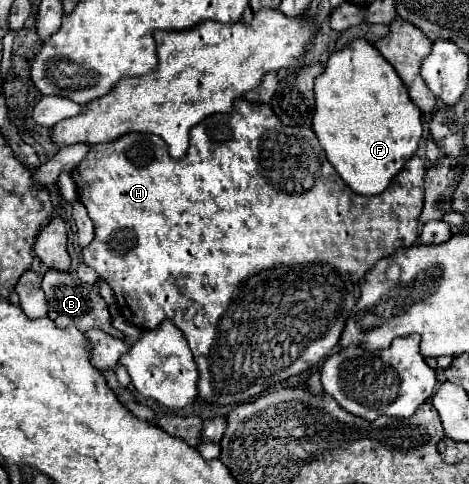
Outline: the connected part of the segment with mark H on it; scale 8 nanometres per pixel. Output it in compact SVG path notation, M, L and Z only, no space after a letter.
M237 99L231 113L217 113L201 121L191 129L189 149L185 159L175 161L167 155L167 145L157 135L145 133L127 133L115 141L93 145L85 159L73 171L79 201L85 205L93 225L95 225L95 239L83 249L85 265L93 267L97 275L107 281L113 289L117 309L121 317L139 327L139 329L153 329L161 319L171 319L187 337L189 347L193 351L197 369L199 369L199 401L213 403L213 405L237 405L261 395L263 391L273 389L281 381L299 375L313 365L321 363L325 357L337 351L339 339L349 317L351 305L351 283L363 279L367 271L381 259L397 249L405 249L415 245L419 237L419 215L423 209L423 175L425 175L425 161L413 155L393 183L375 197L363 197L351 191L343 179L337 175L333 165L327 161L325 151L321 149L313 129L309 127L285 127L277 115L273 113L271 105L249 103L247 99Z

